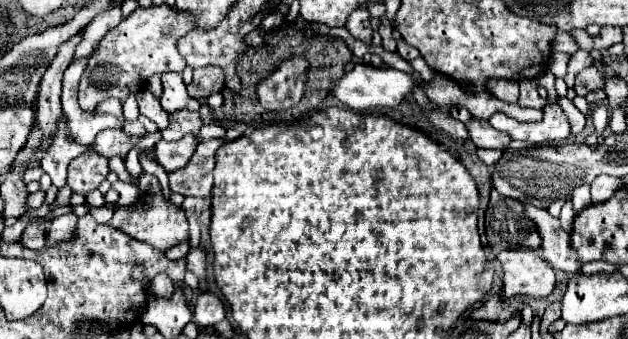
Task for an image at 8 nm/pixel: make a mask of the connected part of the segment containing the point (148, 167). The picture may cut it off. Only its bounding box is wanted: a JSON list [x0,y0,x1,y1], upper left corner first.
[139,155,173,204]

